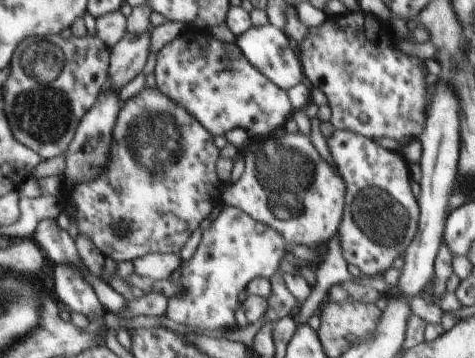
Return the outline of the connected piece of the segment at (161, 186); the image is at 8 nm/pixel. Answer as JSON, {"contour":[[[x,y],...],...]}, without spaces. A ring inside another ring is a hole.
{"contour":[[[156,87],[152,90],[148,89],[148,91],[144,88],[130,99],[123,109],[119,110],[112,139],[111,160],[102,176],[84,184],[72,184],[68,179],[65,180],[65,191],[69,195],[70,201],[74,201],[74,205],[76,205],[79,233],[89,235],[96,247],[106,257],[111,257],[118,263],[142,258],[144,254],[151,253],[180,255],[180,251],[184,251],[184,247],[188,247],[188,239],[192,239],[192,235],[196,235],[196,231],[200,231],[200,227],[204,227],[204,223],[208,223],[208,219],[212,219],[212,211],[216,211],[216,207],[222,208],[223,206],[221,195],[224,195],[227,183],[224,179],[220,179],[220,159],[224,159],[224,151],[221,151],[220,147],[216,147],[216,135],[212,135],[183,105],[172,101]],[[120,224],[127,227],[127,235],[124,240],[115,236],[115,229]]]}

